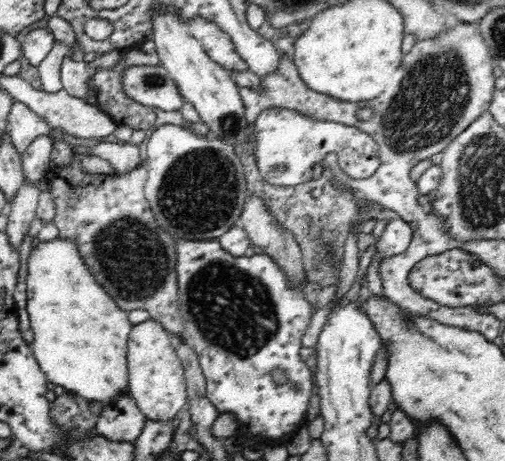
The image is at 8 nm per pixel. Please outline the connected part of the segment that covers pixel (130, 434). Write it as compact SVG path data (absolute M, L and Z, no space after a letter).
M128 393L122 394L104 406L97 417L95 434L110 442L134 444L142 434L147 419L135 400Z

